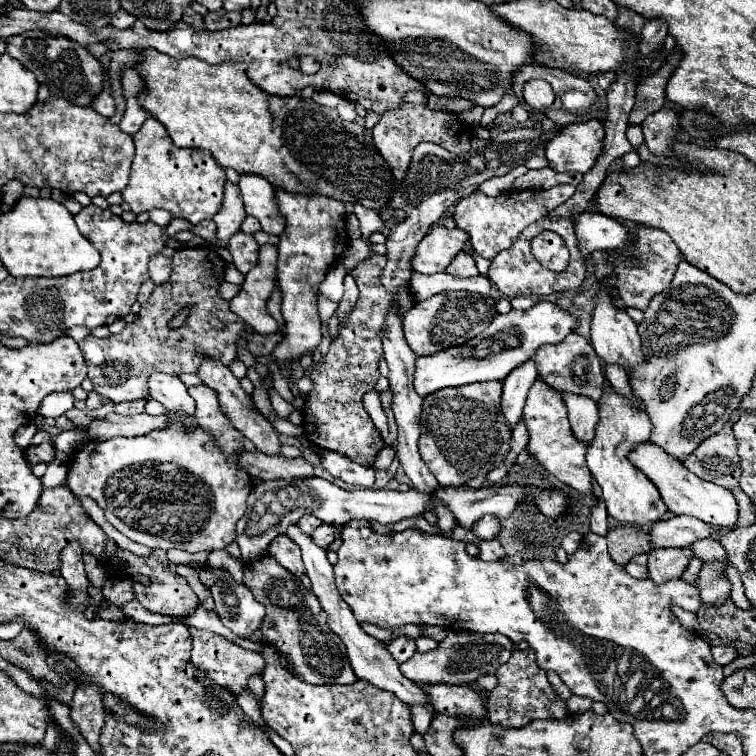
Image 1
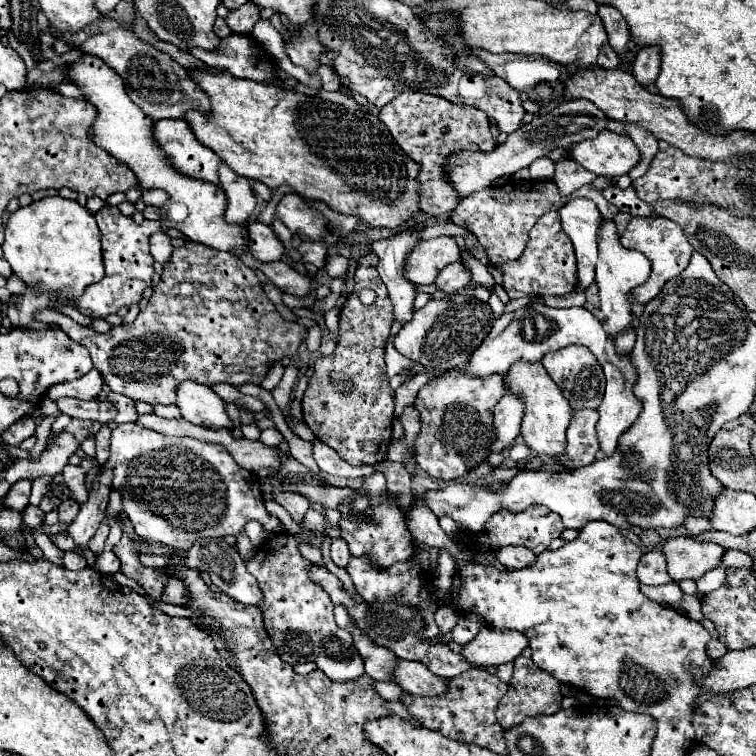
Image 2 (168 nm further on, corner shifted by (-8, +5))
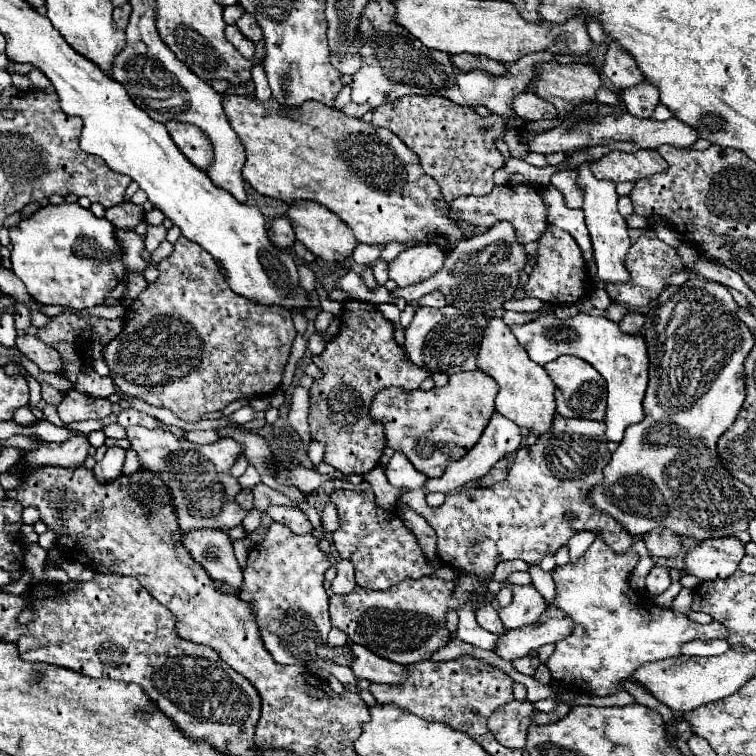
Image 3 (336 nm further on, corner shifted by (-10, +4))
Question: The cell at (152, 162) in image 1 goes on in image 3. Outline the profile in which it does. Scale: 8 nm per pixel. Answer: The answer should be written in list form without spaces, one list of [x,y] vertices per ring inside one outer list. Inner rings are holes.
[[[167,121],[165,127],[167,127],[171,139],[175,141],[175,145],[179,147],[179,151],[195,167],[207,171],[207,167],[211,165],[211,159],[213,159],[211,141],[207,139],[207,135],[203,135],[203,131],[199,131],[199,127],[191,125],[191,123],[181,123],[181,121]]]

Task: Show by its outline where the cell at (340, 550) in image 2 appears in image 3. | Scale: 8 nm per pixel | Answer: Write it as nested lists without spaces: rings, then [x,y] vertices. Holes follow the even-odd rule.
[[[337,559],[337,577],[331,583],[333,593],[351,593],[355,589],[355,575],[349,559]]]

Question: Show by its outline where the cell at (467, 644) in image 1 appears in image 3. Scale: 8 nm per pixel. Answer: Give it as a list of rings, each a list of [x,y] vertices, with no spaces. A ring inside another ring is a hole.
[[[545,611],[539,623],[521,629],[507,629],[499,635],[495,653],[505,661],[515,661],[535,653],[545,643],[557,643],[571,633],[571,621],[561,611]],[[555,615],[555,617],[549,617]]]

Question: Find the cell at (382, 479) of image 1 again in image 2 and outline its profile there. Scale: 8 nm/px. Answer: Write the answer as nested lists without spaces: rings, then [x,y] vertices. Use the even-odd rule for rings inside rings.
[[[373,472],[369,478],[365,478],[363,486],[357,488],[357,492],[369,498],[369,510],[353,510],[353,498],[345,498],[345,502],[339,504],[339,536],[349,544],[351,556],[367,556],[369,564],[375,568],[389,568],[395,562],[409,562],[415,554],[415,540],[407,530],[405,512],[399,510],[395,504],[385,502],[385,474]]]

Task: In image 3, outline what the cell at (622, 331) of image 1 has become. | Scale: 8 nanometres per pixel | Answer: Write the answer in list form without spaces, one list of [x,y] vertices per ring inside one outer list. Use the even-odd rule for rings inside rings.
[[[583,163],[577,167],[579,169],[579,179],[577,183],[585,189],[585,203],[583,203],[583,211],[585,211],[585,223],[591,235],[591,243],[593,243],[593,253],[595,253],[595,265],[597,265],[597,277],[603,283],[627,283],[631,279],[631,273],[625,265],[625,257],[629,253],[631,241],[627,235],[627,225],[625,219],[621,217],[621,213],[617,211],[617,191],[615,191],[615,183],[607,183],[601,179],[595,179],[595,175],[589,169],[589,163]]]

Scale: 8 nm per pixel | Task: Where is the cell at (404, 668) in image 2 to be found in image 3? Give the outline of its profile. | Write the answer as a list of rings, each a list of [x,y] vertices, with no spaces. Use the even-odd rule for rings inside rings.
[[[349,643],[351,651],[353,651],[353,673],[361,679],[369,679],[371,683],[403,683],[403,679],[407,679],[407,667],[391,663],[375,653],[371,653],[367,647],[363,645],[353,645]]]

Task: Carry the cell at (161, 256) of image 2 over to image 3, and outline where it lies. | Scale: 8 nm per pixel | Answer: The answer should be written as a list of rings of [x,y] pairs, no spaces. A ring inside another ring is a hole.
[[[149,225],[149,227],[147,227],[147,235],[145,235],[145,249],[147,249],[149,253],[153,253],[153,251],[157,251],[157,247],[159,247],[163,241],[165,241],[165,227],[163,227],[163,225],[159,225],[159,227]]]

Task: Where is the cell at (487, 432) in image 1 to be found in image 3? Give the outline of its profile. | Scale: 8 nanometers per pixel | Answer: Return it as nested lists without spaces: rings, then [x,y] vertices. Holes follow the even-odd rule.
[[[463,371],[449,377],[445,387],[431,391],[401,391],[399,387],[383,389],[371,403],[371,415],[385,425],[387,445],[401,449],[417,471],[427,477],[441,477],[449,463],[467,455],[483,435],[491,415],[495,413],[495,395],[499,387],[487,373]]]

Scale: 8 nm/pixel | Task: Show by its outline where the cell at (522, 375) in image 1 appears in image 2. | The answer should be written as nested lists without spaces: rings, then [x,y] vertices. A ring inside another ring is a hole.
[[[507,394],[493,410],[495,442],[489,446],[489,454],[503,452],[519,436],[519,426],[523,418],[523,404],[517,396]]]

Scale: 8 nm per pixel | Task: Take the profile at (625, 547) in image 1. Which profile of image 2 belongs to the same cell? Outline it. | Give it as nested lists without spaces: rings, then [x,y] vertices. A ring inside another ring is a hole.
[[[643,530],[639,538],[641,538],[643,546],[645,546],[645,548],[649,548],[649,550],[657,548],[657,546],[659,546],[659,542],[661,542],[661,538],[659,538],[659,534],[657,534],[655,530]]]

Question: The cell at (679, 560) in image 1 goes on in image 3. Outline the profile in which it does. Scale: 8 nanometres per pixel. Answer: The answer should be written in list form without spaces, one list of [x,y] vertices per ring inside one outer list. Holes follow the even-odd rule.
[[[735,537],[705,539],[691,547],[683,559],[685,573],[699,577],[701,581],[723,579],[735,573],[739,561],[745,555],[745,547]]]

